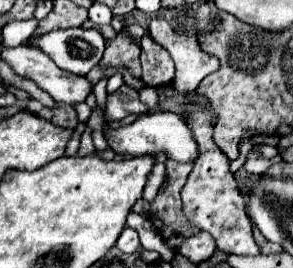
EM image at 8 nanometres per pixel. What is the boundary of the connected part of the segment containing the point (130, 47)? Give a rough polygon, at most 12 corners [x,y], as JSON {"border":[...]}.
{"border":[[128,34],[106,44],[100,68],[142,76],[140,46]]}

